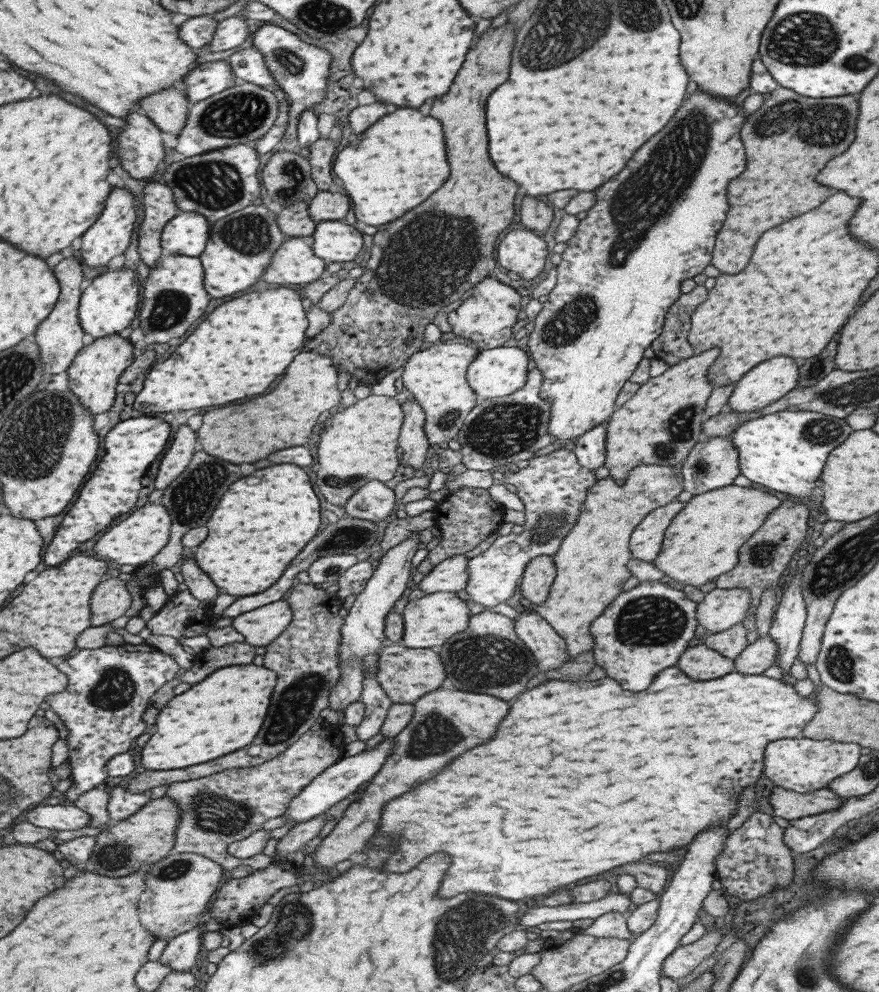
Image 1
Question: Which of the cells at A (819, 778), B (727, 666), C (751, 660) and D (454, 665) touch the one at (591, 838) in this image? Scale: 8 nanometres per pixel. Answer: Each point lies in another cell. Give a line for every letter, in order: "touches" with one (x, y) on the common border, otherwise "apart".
A: touches (772, 742)
B: touches (700, 679)
C: touches (747, 673)
D: touches (516, 696)

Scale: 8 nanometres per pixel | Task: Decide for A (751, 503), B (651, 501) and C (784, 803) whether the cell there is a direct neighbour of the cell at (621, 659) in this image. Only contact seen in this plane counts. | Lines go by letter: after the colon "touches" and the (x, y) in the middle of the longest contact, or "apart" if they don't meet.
A: touches (674, 585)
B: touches (596, 617)
C: apart

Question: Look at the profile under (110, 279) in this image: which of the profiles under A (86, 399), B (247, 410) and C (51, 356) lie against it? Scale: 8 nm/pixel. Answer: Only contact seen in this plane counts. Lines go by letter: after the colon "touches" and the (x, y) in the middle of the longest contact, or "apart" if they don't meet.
A: touches (105, 336)
B: apart
C: touches (79, 317)

